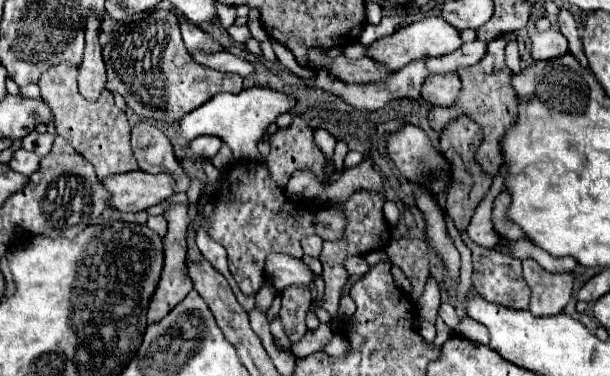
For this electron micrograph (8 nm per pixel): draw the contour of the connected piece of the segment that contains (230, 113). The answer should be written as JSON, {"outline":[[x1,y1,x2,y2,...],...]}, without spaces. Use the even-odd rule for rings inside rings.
{"outline":[[250,87,250,89,242,89,242,93,238,95,220,93,210,101,206,101,202,107,184,115,180,121,180,131,188,141,200,135,216,135,230,147,236,159,260,161,262,155,258,155,256,145,264,137,266,127,274,123,282,113,290,113,294,107,296,107,296,97,270,87]]}

